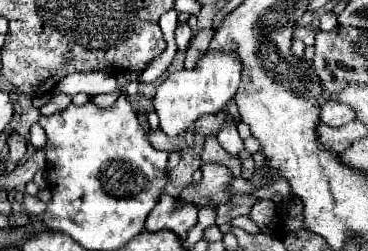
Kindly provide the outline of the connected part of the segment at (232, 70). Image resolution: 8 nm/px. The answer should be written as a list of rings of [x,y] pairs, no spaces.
[[[219,51],[219,53],[205,53],[195,69],[191,71],[177,71],[173,75],[169,75],[155,93],[155,111],[161,119],[161,129],[169,135],[175,137],[183,131],[189,131],[193,121],[199,115],[205,113],[217,113],[223,111],[225,105],[235,97],[237,87],[241,81],[241,61],[235,53],[229,51]]]

